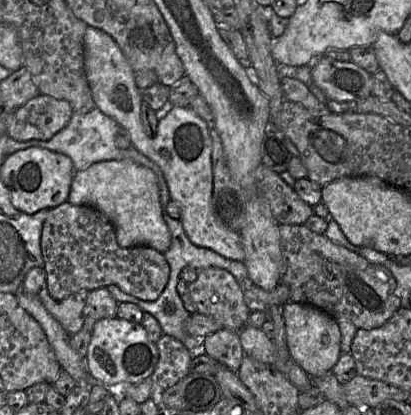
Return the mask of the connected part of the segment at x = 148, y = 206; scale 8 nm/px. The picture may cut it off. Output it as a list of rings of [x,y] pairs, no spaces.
[[[130,159],[100,161],[85,170],[75,171],[68,202],[89,205],[103,213],[113,224],[120,247],[149,246],[165,253],[171,245],[171,233],[160,204],[154,172]]]

